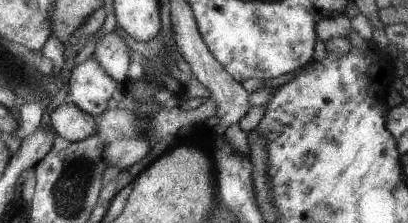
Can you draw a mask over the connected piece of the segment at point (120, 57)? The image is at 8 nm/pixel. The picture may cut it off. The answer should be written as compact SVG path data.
M115 30L110 31L108 35L104 35L102 39L99 39L92 57L100 63L100 67L114 81L118 83L128 81L127 73L131 63L130 48Z

